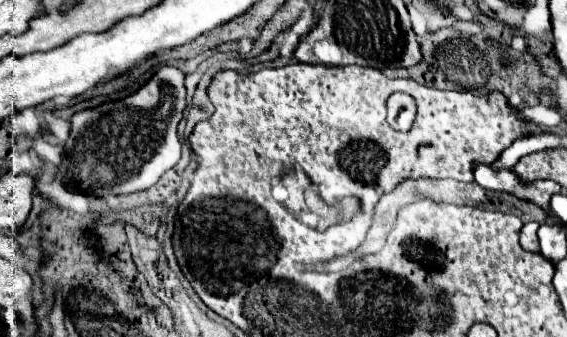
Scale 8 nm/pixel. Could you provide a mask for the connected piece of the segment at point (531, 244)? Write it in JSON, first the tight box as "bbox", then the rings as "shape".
{"bbox":[520,222,540,252],"shape":[[[530,222],[522,228],[522,232],[520,232],[522,248],[526,248],[530,252],[540,252],[540,242],[538,242],[538,234],[536,234],[538,228],[540,228],[538,222]]]}

